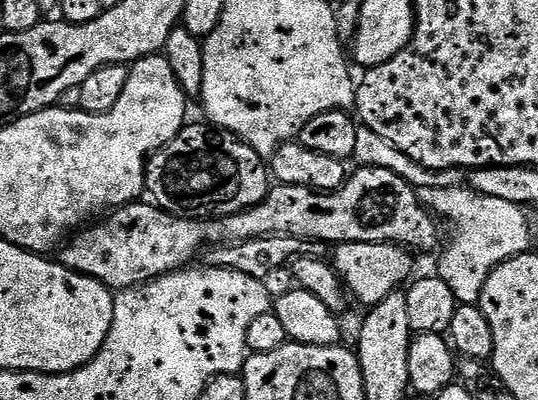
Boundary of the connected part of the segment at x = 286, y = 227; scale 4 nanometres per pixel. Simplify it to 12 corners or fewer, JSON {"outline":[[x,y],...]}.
{"outline":[[393,170],[338,192],[276,183],[232,216],[116,208],[58,253],[112,290],[212,246],[292,236],[431,248],[439,228]]}

